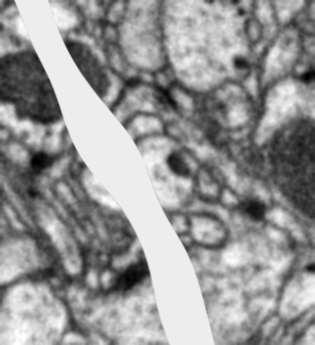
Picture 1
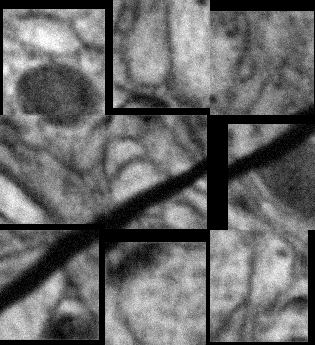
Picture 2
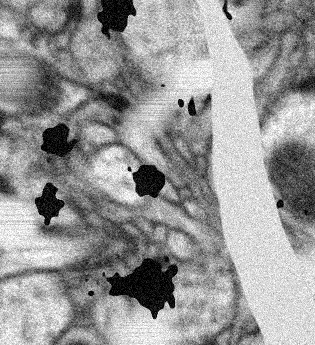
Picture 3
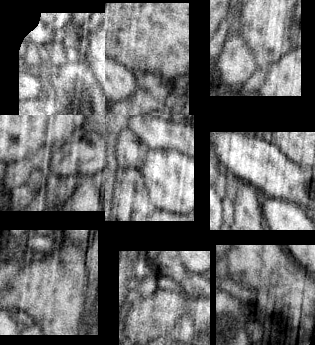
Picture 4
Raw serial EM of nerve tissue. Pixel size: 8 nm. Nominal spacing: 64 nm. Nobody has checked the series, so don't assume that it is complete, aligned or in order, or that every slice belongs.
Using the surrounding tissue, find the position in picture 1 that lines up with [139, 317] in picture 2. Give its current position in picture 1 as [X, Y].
[123, 334]

